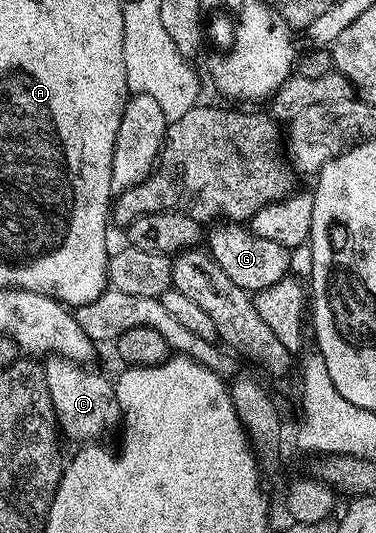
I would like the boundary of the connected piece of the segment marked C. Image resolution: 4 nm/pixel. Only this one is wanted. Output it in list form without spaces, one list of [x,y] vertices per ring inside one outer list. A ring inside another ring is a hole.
[[[51,354],[43,360],[46,373],[46,383],[49,386],[50,397],[53,399],[53,409],[56,411],[56,422],[59,430],[69,435],[76,445],[88,445],[104,431],[104,422],[108,419],[108,409],[114,405],[114,383],[111,378],[107,379],[100,371],[88,367],[87,362],[74,359],[63,359],[60,355]]]

